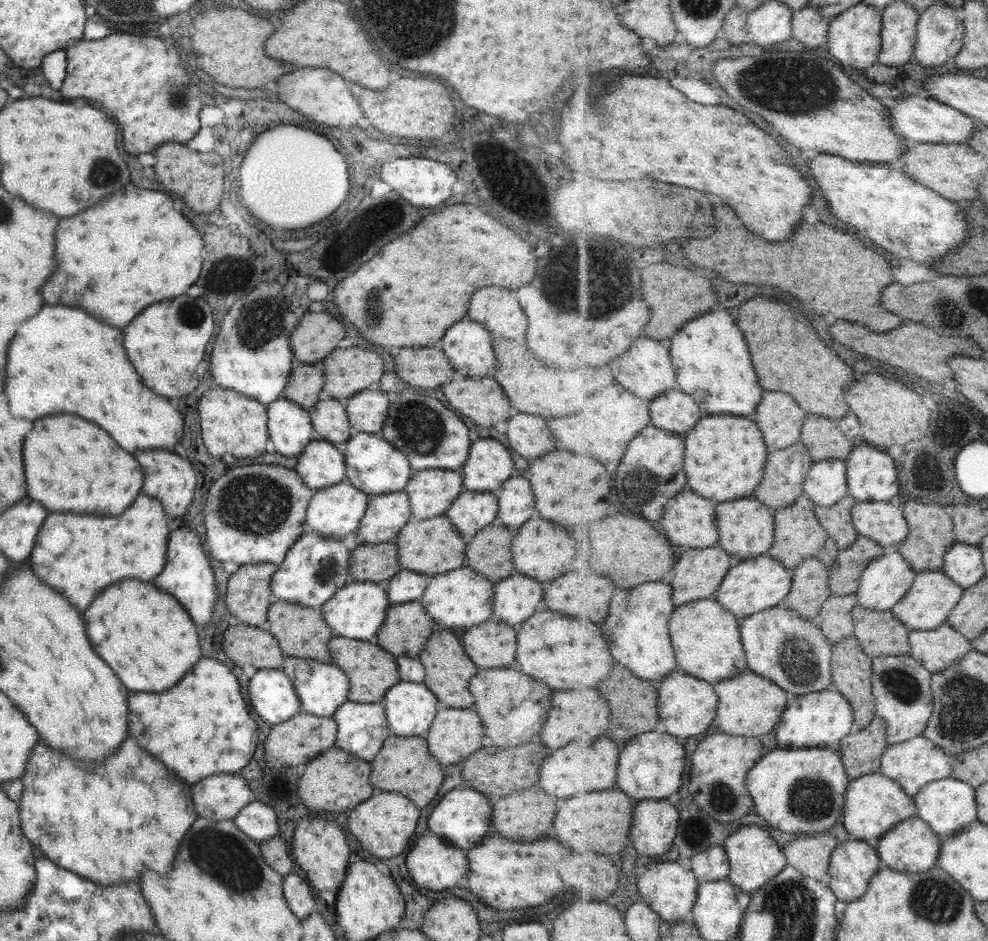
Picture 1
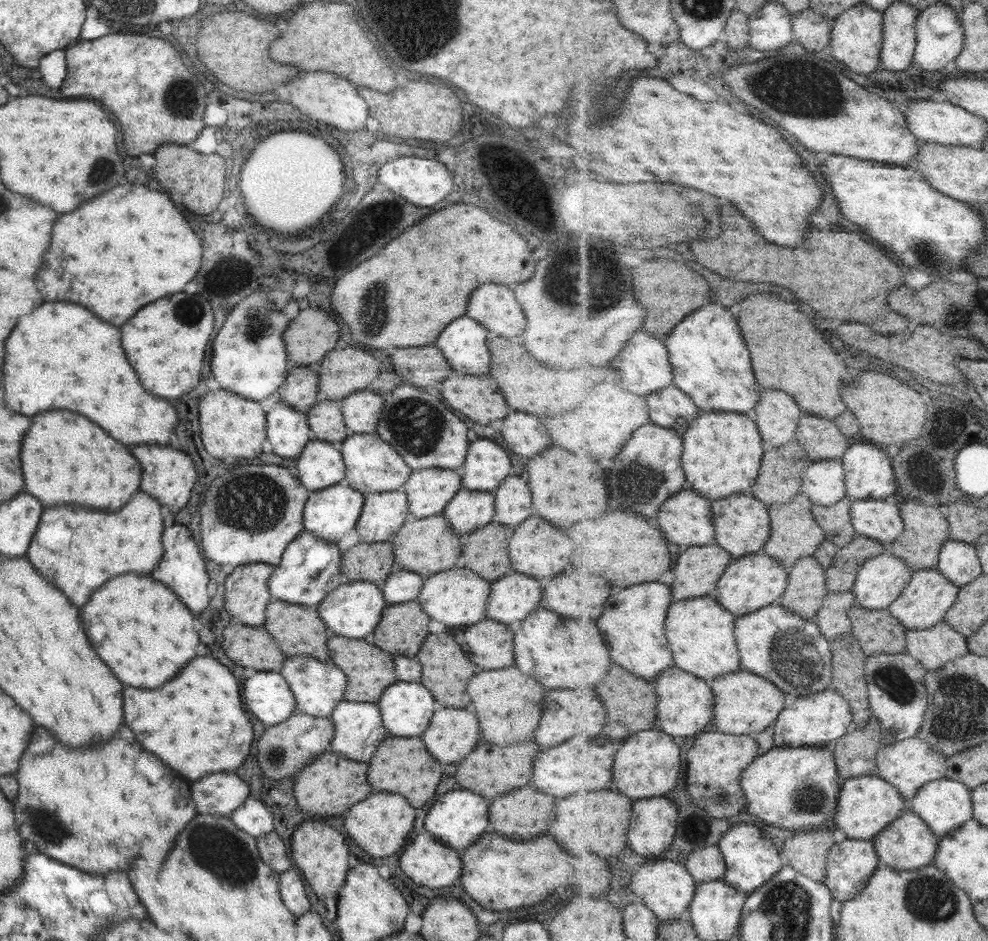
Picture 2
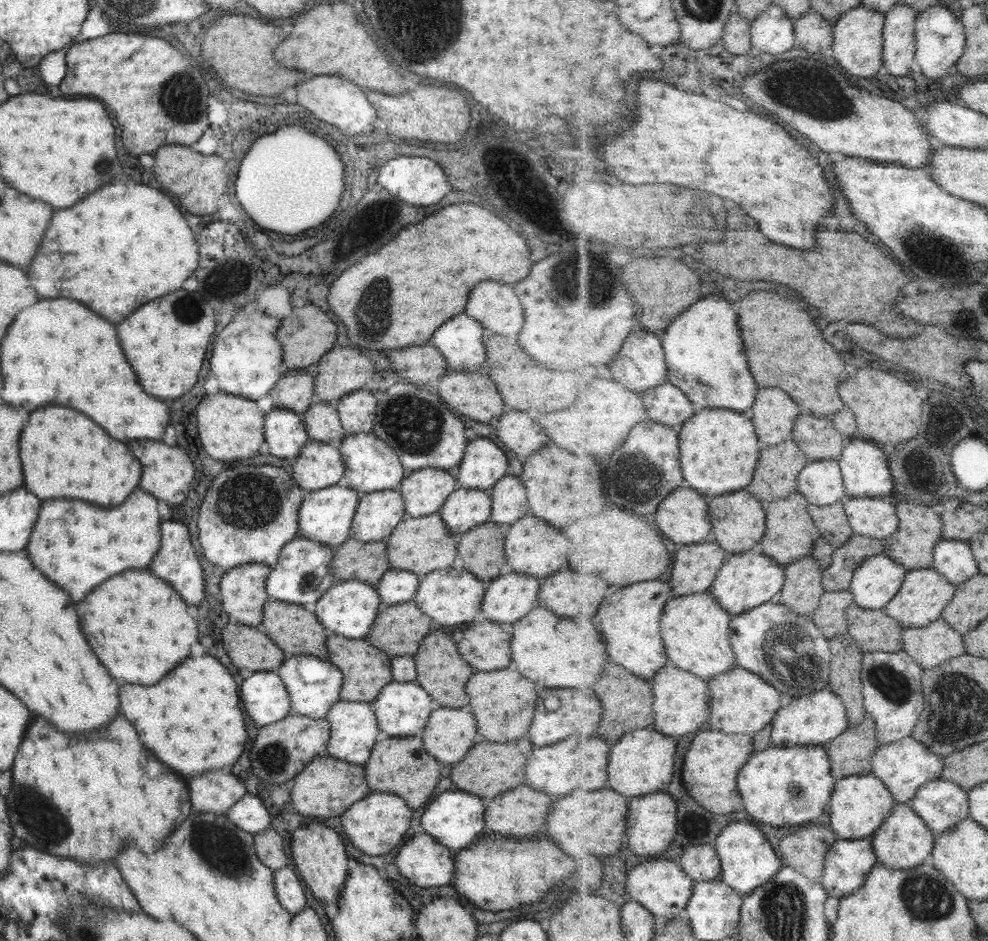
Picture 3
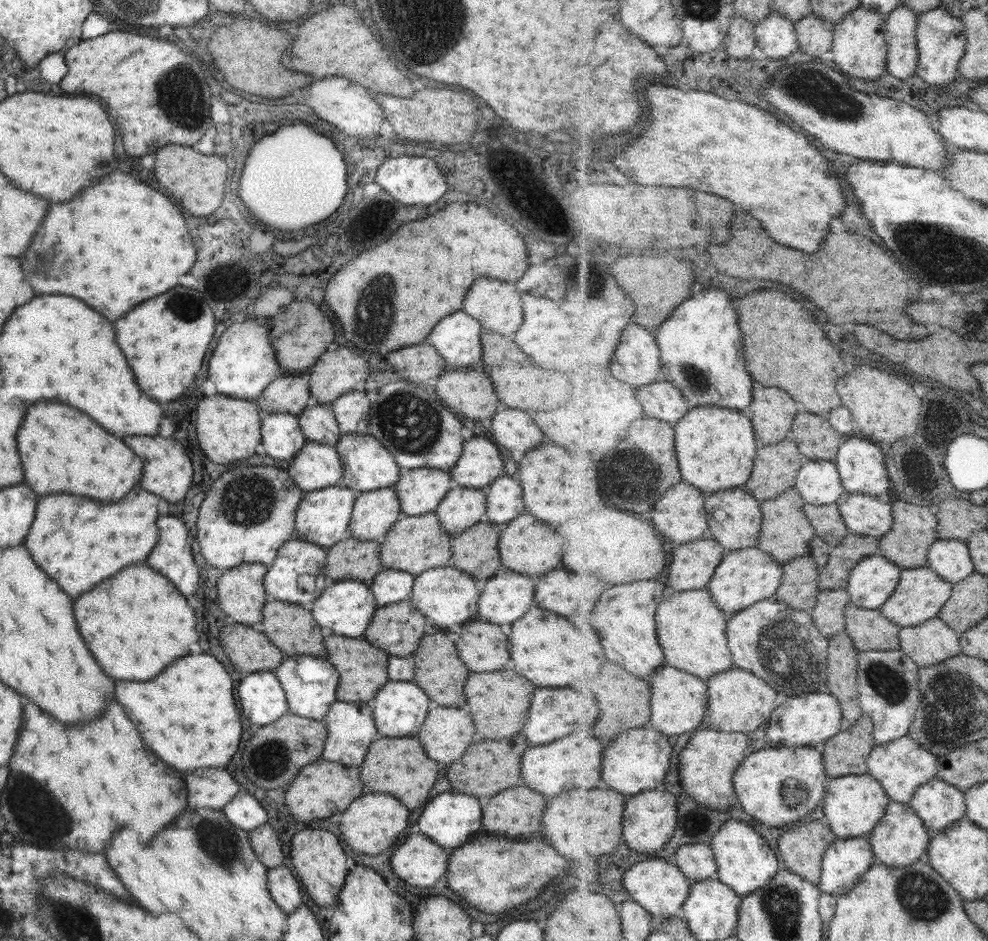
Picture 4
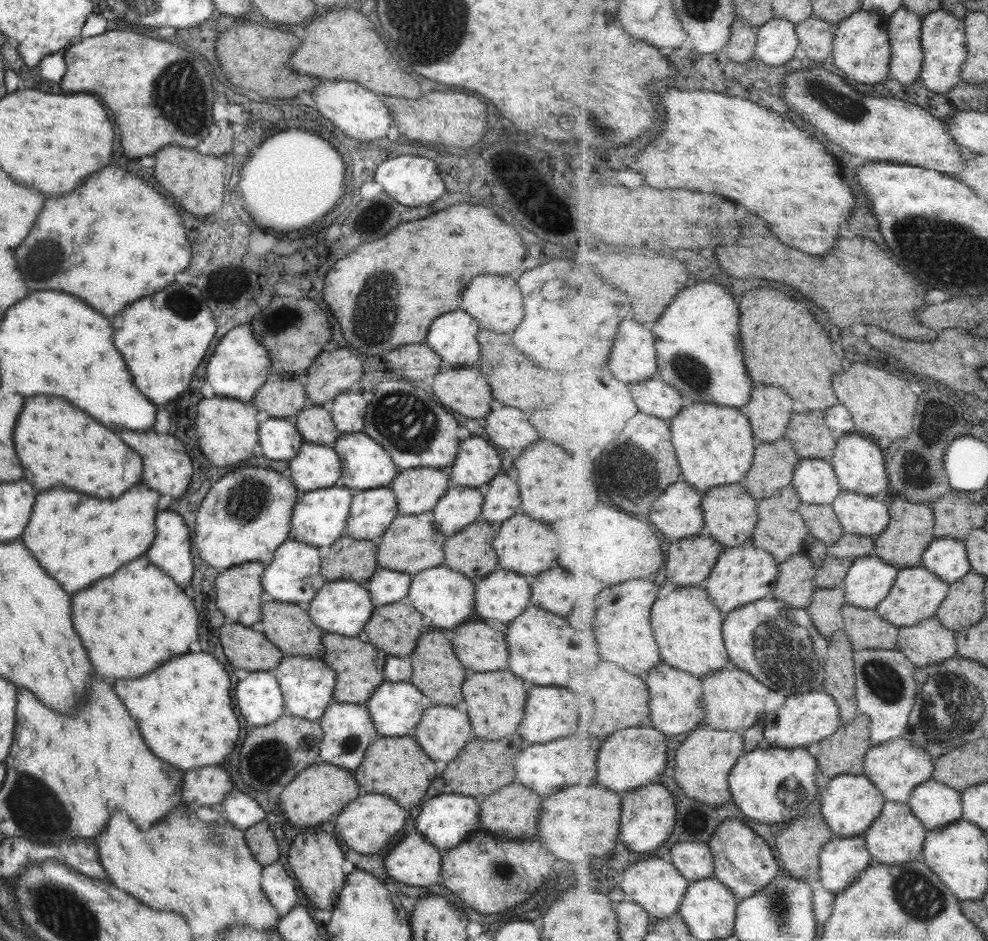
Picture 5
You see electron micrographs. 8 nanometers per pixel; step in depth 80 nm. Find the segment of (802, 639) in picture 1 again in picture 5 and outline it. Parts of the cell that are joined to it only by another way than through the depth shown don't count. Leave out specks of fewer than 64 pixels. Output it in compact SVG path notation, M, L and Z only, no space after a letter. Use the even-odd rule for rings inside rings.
M765 597L755 603L746 604L726 614L723 633L731 660L741 670L752 673L757 680L770 686L785 697L825 690L826 658L829 652L830 638L820 633L813 615L806 608L797 608L782 600Z

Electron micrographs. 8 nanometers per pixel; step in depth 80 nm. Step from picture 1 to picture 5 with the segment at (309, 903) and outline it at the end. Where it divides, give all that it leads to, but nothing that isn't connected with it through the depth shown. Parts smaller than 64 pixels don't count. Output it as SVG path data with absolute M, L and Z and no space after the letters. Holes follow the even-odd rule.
M279 862L262 868L259 885L279 919L286 916L293 905L298 904L294 891L295 882L285 874Z

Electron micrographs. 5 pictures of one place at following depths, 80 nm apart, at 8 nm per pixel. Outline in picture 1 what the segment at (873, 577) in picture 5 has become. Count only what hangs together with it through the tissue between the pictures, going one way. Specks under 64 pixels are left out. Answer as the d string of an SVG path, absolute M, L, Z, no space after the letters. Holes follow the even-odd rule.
M900 553L873 559L860 580L859 605L876 611L889 611L908 594L918 572Z

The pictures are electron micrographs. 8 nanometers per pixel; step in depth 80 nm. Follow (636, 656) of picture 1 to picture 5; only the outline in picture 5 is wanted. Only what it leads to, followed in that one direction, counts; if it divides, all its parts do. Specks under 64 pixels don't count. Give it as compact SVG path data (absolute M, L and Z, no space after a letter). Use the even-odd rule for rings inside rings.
M627 580L603 590L597 598L593 626L595 636L601 640L601 656L609 662L621 664L627 672L633 672L641 678L649 678L649 672L659 663L663 663L660 645L652 629L652 608L659 599L659 587L653 580Z

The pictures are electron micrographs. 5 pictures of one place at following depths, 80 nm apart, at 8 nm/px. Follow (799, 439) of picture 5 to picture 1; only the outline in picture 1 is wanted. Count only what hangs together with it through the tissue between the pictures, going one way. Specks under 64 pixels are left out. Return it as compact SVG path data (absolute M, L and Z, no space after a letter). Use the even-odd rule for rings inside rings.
M809 414L804 422L801 436L802 444L809 449L812 459L824 461L831 458L846 460L858 442L845 436L838 421L821 415Z

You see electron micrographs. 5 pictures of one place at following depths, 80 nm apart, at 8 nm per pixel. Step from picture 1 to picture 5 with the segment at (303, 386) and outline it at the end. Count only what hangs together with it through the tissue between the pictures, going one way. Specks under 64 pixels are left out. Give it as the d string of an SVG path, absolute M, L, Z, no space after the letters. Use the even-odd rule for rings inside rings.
M265 382L256 391L252 405L270 418L291 418L303 408L305 394L295 382Z

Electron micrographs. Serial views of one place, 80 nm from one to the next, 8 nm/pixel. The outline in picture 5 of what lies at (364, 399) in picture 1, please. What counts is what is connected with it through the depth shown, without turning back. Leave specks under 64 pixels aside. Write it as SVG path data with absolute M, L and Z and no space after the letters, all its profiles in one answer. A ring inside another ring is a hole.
M345 391L338 394L331 404L331 418L336 429L341 433L361 432L367 402L360 393Z

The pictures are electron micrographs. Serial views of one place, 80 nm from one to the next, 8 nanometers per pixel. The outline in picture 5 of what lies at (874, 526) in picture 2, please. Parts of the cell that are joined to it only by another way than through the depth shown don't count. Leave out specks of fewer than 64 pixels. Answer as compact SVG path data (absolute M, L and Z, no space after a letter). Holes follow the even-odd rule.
M844 489L840 492L840 495L837 496L832 505L839 518L839 523L843 525L843 529L845 529L847 533L861 536L876 536L880 535L889 527L889 524L892 523L890 507L885 506L885 504L881 502L881 497L857 494L856 492Z

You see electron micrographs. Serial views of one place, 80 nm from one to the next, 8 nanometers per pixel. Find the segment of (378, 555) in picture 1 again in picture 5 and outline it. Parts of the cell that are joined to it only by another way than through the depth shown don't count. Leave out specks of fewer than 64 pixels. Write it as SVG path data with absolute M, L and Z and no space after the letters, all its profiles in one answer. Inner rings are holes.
M343 535L322 550L320 555L320 575L326 582L352 580L353 582L364 584L373 574L373 571L379 568L375 555L376 541L357 540Z

